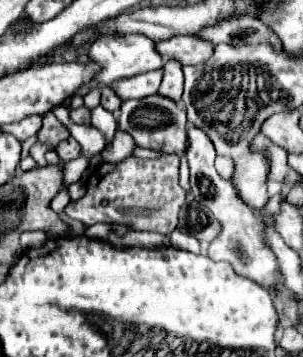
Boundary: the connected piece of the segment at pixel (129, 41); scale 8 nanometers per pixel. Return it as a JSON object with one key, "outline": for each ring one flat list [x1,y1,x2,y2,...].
{"outline":[[104,34,88,46,88,60,100,66,100,72,96,72,96,82,100,86,112,84,120,78,130,78,130,76,138,76,150,70,158,70,162,66,162,56,156,54,154,42,140,34,116,34,116,36]]}

